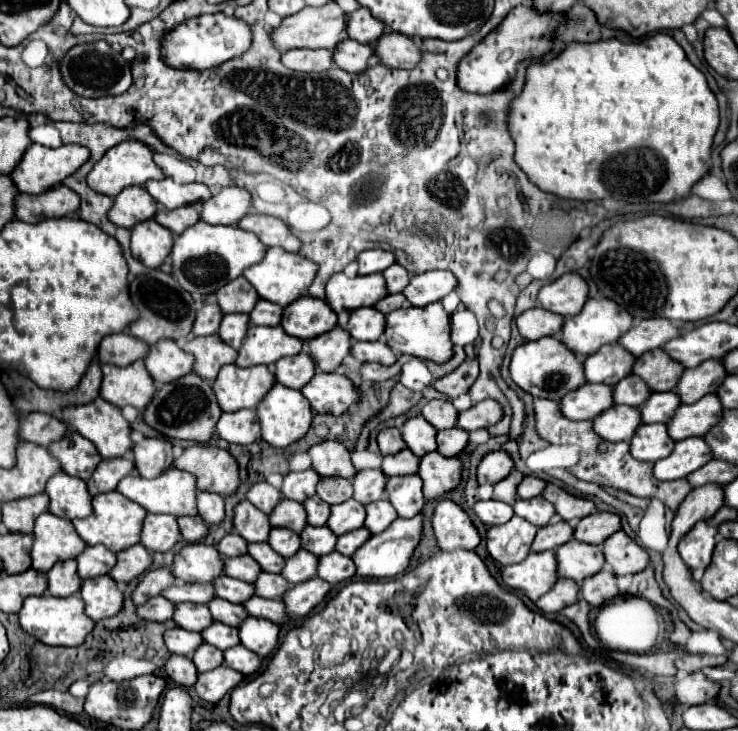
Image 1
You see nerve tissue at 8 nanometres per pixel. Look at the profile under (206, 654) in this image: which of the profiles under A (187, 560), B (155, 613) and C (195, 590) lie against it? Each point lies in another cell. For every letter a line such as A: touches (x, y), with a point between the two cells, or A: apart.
A: apart
B: apart
C: apart

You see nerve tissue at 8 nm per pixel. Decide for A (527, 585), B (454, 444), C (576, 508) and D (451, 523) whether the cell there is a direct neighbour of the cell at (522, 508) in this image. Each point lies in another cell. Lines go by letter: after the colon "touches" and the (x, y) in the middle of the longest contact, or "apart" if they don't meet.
A: apart
B: apart
C: touches (550, 502)
D: apart

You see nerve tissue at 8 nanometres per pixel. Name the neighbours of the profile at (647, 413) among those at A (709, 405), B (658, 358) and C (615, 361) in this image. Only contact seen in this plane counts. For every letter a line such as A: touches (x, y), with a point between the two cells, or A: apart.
A: touches (672, 414)
B: touches (662, 391)
C: apart

